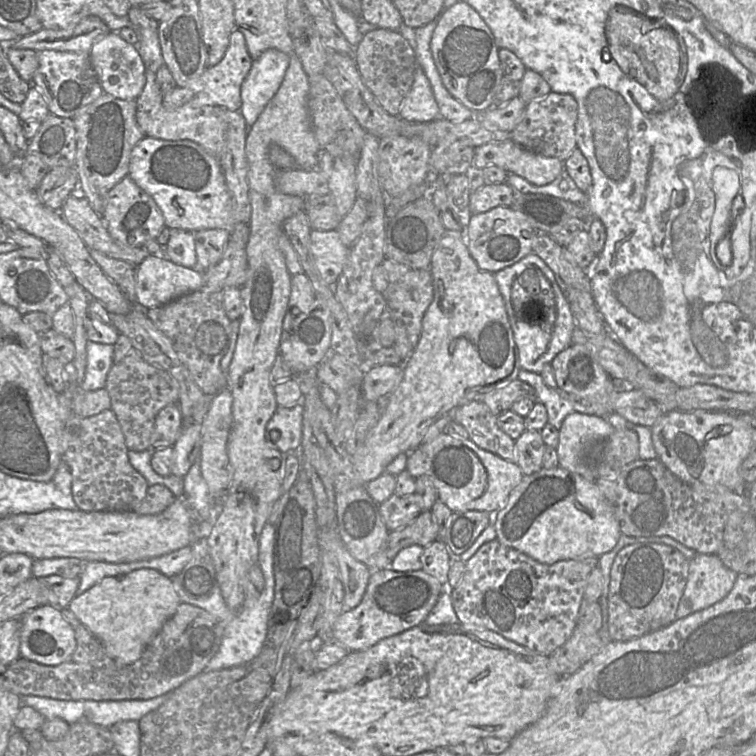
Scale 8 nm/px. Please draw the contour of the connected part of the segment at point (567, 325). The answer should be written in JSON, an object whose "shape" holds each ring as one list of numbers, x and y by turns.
{"shape":[[535,253,492,274,504,300,521,368,540,373,557,354,572,345,572,334,576,328,567,302,564,302,564,315,559,315,551,285,557,284,555,274]]}

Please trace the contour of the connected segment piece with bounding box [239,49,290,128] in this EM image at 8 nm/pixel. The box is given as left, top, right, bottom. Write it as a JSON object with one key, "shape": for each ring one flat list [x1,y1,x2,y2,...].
{"shape":[[276,49,263,52,253,61,241,86,242,105,239,109,249,128,279,90,289,63,290,55]]}

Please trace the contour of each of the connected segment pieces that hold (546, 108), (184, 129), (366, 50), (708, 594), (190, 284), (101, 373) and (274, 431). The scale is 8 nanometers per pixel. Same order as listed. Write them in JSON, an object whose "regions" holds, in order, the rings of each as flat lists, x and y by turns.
{"regions":[[[551,91,547,96,526,105,520,122,511,132,511,139,534,153,565,162,577,147,577,114,578,105,573,96]],[[147,69,146,84,141,94,136,98,136,119,144,136,161,140,193,141,202,146,220,162,227,130,227,125,223,119,223,112,221,110,223,107,210,105,193,107,188,103,173,110,166,109,163,105,163,97,160,95,156,86,155,78,156,75]],[[376,27,363,34,356,46,355,62,364,84,380,106,390,115,398,115,417,67,416,51,409,42,398,31]],[[697,554,689,560,687,583,676,619,683,619,723,599,732,589,736,578,737,574,728,569,716,554]],[[148,256,135,266,135,297,144,309,164,305,204,286,199,268,185,267,166,258]],[[86,343,86,367,79,391,95,391,105,387,113,362,114,344]],[[301,402,291,406,278,406,266,426,266,441,282,453,298,452,302,441,304,407]]]}

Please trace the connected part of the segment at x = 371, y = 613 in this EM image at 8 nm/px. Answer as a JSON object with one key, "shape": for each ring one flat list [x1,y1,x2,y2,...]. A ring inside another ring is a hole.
{"shape":[[373,570,361,602,353,609,343,606,343,612,333,627,332,640,349,652,364,651,382,639,422,624,444,589,444,585,423,570]]}

